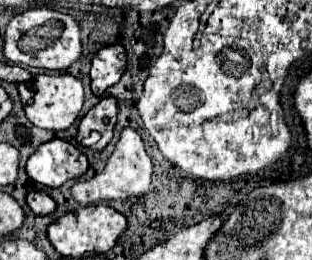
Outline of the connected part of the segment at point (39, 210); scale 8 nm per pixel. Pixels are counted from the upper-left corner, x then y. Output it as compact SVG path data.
M30 190L26 194L26 204L34 214L52 214L56 210L56 202L46 192L40 190Z

